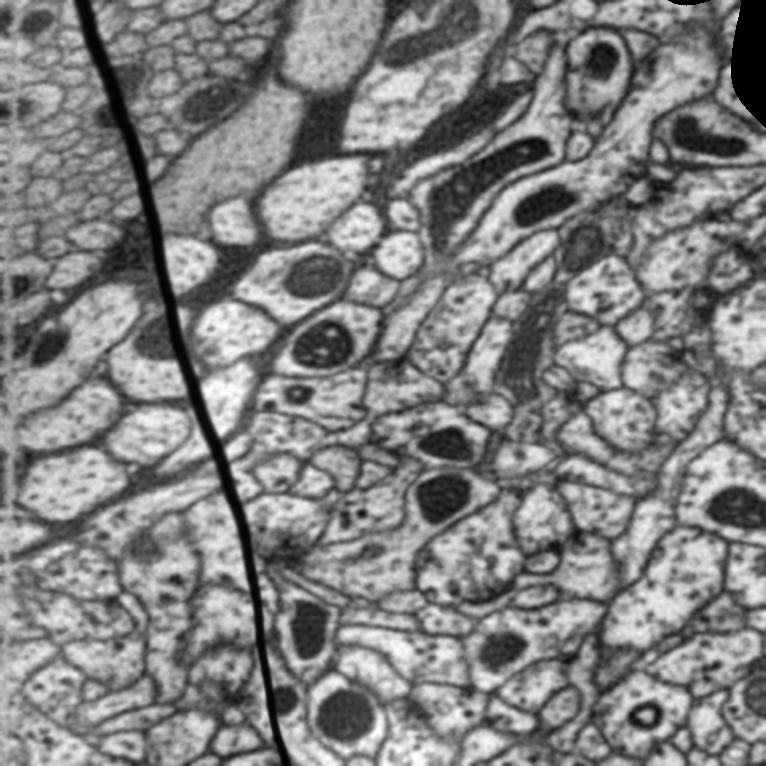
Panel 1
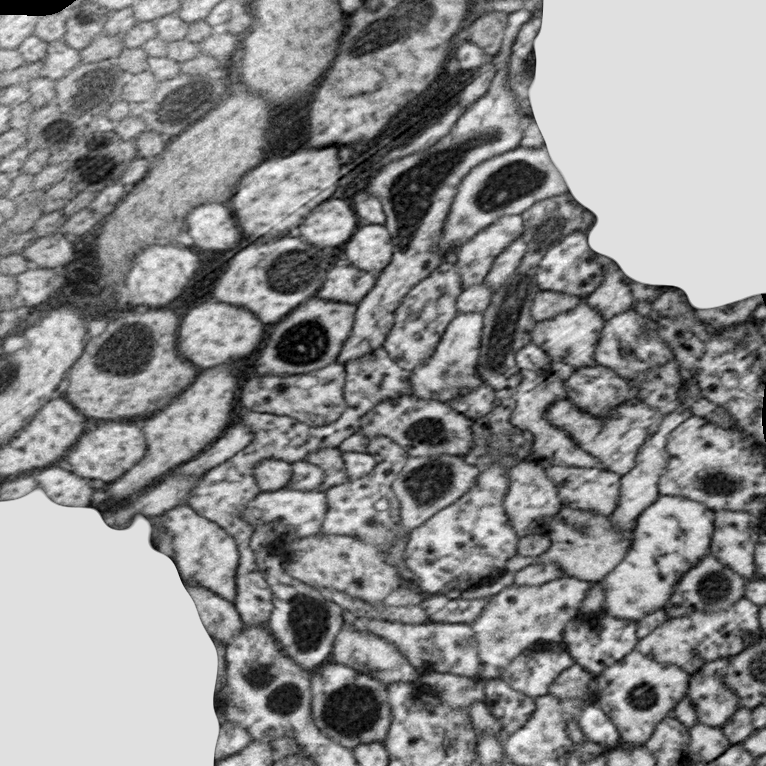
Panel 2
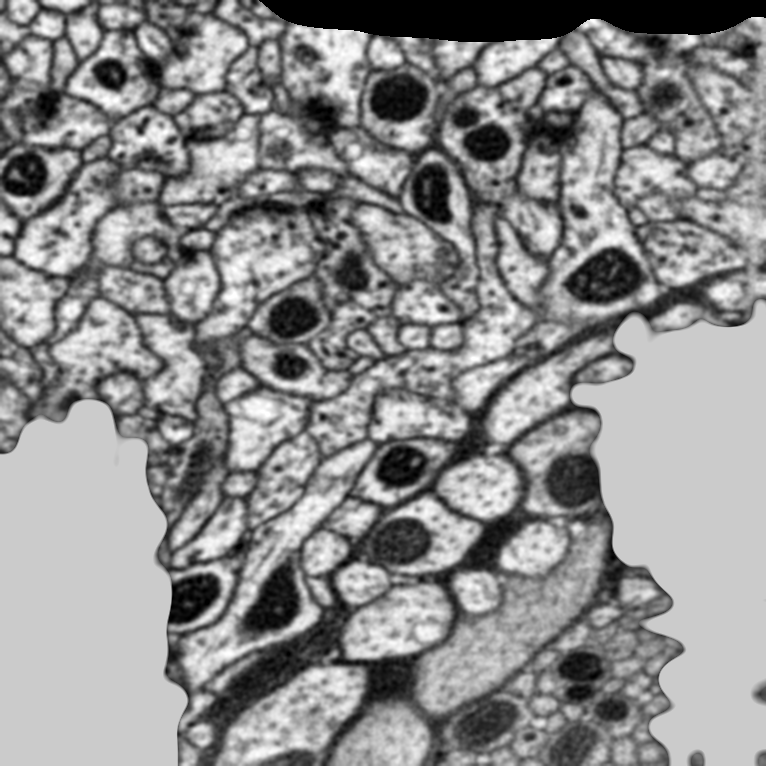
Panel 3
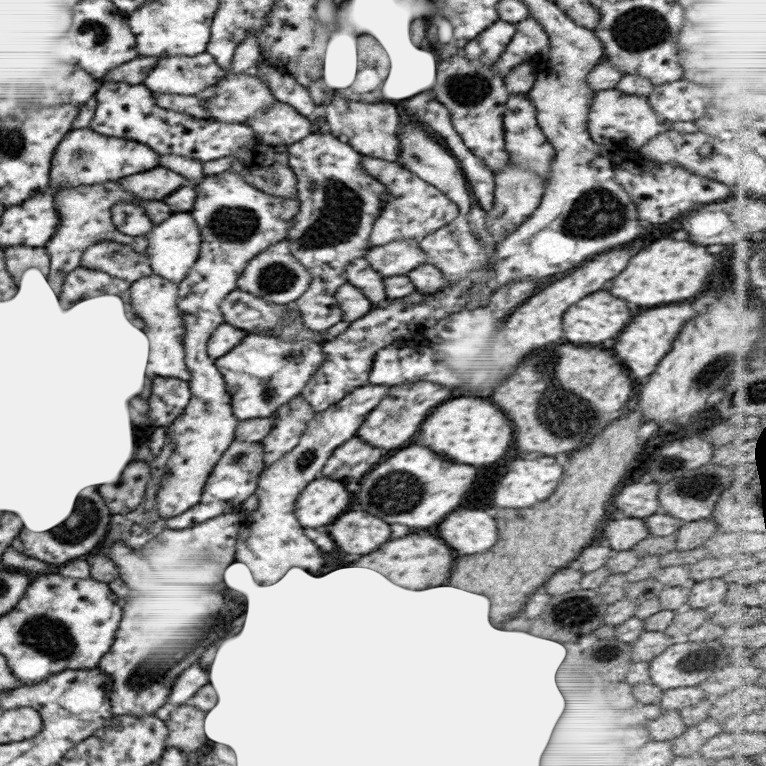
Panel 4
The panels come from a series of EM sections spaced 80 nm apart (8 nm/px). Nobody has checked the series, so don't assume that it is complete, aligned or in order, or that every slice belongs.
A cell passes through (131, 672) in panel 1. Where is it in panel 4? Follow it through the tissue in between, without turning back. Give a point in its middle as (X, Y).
(617, 121)

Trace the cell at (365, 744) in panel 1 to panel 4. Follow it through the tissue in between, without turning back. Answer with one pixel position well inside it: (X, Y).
(369, 69)

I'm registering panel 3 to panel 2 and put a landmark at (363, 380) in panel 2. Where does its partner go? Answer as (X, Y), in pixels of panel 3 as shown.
(349, 424)

